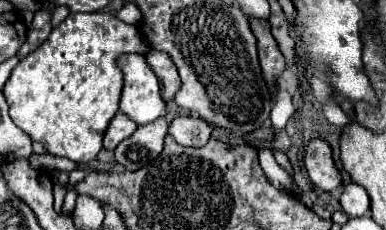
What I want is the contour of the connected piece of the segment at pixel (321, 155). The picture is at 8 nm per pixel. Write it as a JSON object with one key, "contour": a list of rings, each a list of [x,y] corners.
{"contour":[[[313,139],[307,145],[307,173],[309,179],[323,191],[333,191],[341,185],[341,173],[333,163],[333,153],[327,141]]]}

